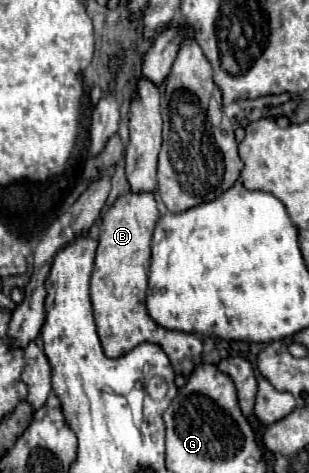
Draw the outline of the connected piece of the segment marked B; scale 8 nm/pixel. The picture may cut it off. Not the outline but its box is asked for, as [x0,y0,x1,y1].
[90,193,202,379]

